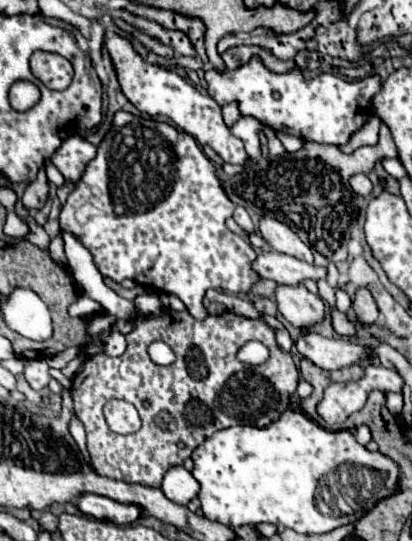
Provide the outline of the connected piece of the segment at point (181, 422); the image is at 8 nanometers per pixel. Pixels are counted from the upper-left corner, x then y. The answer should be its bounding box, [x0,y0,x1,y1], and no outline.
[72,310,298,488]

